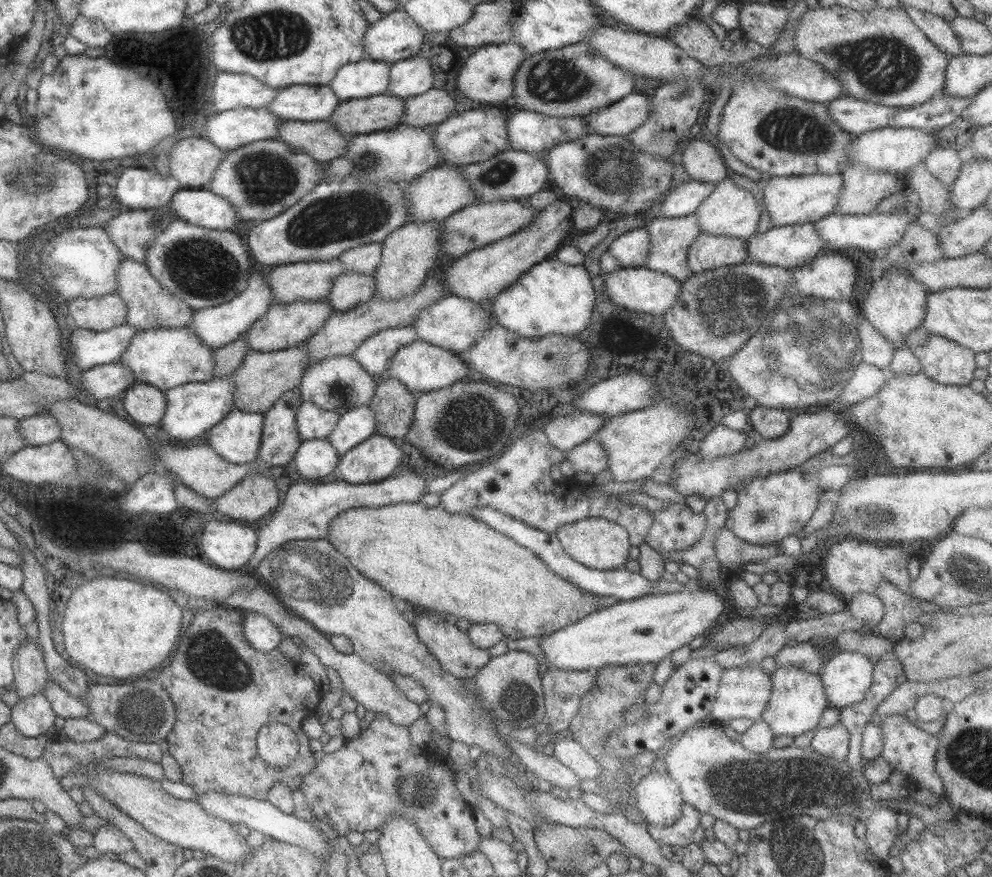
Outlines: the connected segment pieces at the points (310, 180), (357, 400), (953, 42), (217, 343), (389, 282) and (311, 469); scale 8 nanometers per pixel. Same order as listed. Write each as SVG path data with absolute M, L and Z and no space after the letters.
M277 139L257 140L225 152L205 190L229 201L239 220L269 220L295 204L325 178L325 164Z
M332 356L309 364L300 378L301 401L308 401L317 408L337 412L338 415L349 409L369 405L374 395L376 382L351 356Z
M906 7L904 11L912 20L912 23L920 28L921 32L924 32L924 35L929 37L934 45L937 45L937 48L945 52L948 58L963 53L959 39L950 27L950 21L946 21L942 16L923 12L913 7Z
M253 265L249 273L246 287L229 302L207 308L195 309L192 324L189 327L209 349L216 349L233 342L249 330L249 327L259 320L272 305L271 291L266 281L266 270Z
M429 219L402 224L381 242L381 261L372 275L375 281L374 297L397 299L414 293L423 284L427 270L441 256L440 223Z
M311 439L302 440L292 461L299 476L323 478L333 472L339 457L327 439Z

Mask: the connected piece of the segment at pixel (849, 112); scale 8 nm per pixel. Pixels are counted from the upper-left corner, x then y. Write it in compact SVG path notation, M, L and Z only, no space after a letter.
M847 94L826 104L829 118L852 136L890 127L894 107L857 100Z

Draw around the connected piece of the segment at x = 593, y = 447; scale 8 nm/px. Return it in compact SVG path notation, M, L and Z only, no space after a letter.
M594 437L588 438L584 443L574 446L561 456L564 462L565 474L572 477L577 472L589 472L596 475L608 468L606 450Z

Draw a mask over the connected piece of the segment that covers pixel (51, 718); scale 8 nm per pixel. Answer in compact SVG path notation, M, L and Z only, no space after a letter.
M41 693L26 696L13 704L10 707L10 721L17 732L26 738L45 735L53 724L58 723L56 714Z

